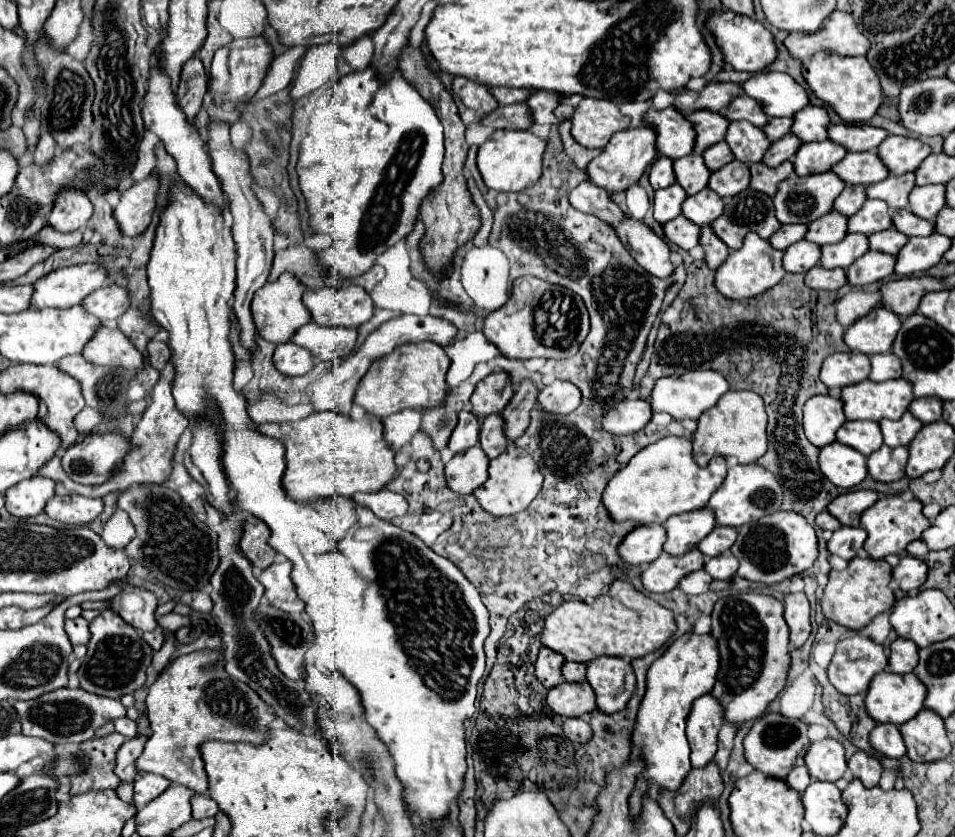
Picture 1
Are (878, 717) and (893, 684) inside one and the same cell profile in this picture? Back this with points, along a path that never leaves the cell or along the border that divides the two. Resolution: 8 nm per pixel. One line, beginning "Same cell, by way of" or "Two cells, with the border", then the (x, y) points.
Same cell, by way of (889, 702)

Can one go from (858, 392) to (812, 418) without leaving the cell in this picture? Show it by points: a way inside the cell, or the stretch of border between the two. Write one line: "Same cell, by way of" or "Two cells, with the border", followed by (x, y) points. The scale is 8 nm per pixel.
Two cells, with the border (837, 395), (837, 397), (841, 398), (841, 401), (843, 402), (843, 411), (845, 417), (848, 420)

